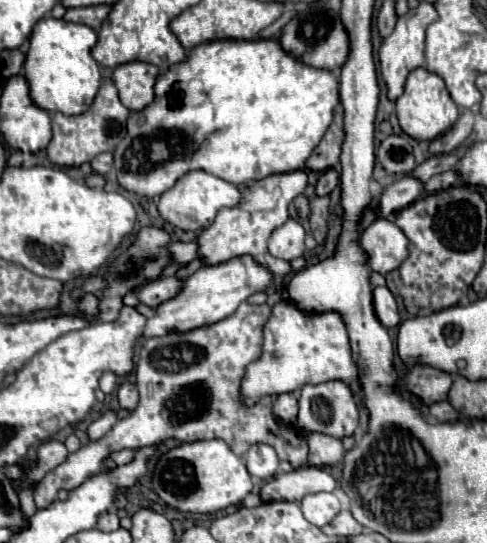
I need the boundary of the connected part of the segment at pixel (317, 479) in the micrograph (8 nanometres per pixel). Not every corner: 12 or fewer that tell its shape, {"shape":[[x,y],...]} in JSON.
{"shape":[[316,467],[278,473],[260,489],[262,503],[300,501],[334,491],[334,475]]}

